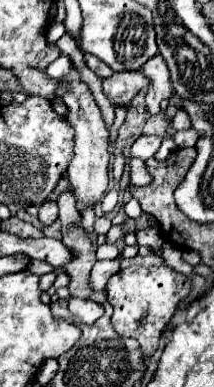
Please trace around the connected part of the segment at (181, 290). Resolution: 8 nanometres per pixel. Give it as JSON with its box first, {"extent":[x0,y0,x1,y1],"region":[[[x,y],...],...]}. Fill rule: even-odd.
{"extent":[107,263,191,359],"region":[[[167,263],[155,267],[129,265],[117,271],[107,283],[107,301],[113,307],[111,325],[121,337],[135,337],[141,343],[143,357],[149,359],[159,345],[161,331],[165,329],[179,301],[189,293],[189,289],[191,289],[191,281],[183,273],[177,273],[173,267],[169,267]],[[143,313],[147,313],[147,321],[141,325],[139,317]]]}

